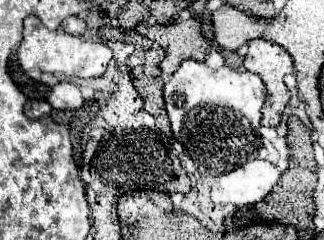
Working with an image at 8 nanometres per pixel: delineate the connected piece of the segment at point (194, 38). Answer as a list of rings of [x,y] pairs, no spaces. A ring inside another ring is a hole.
[[[198,18],[174,20],[170,24],[148,24],[142,22],[136,26],[136,32],[158,42],[166,50],[166,58],[160,64],[160,70],[172,74],[182,60],[194,58],[204,62],[206,50],[210,50],[210,40],[202,36],[202,22]]]

